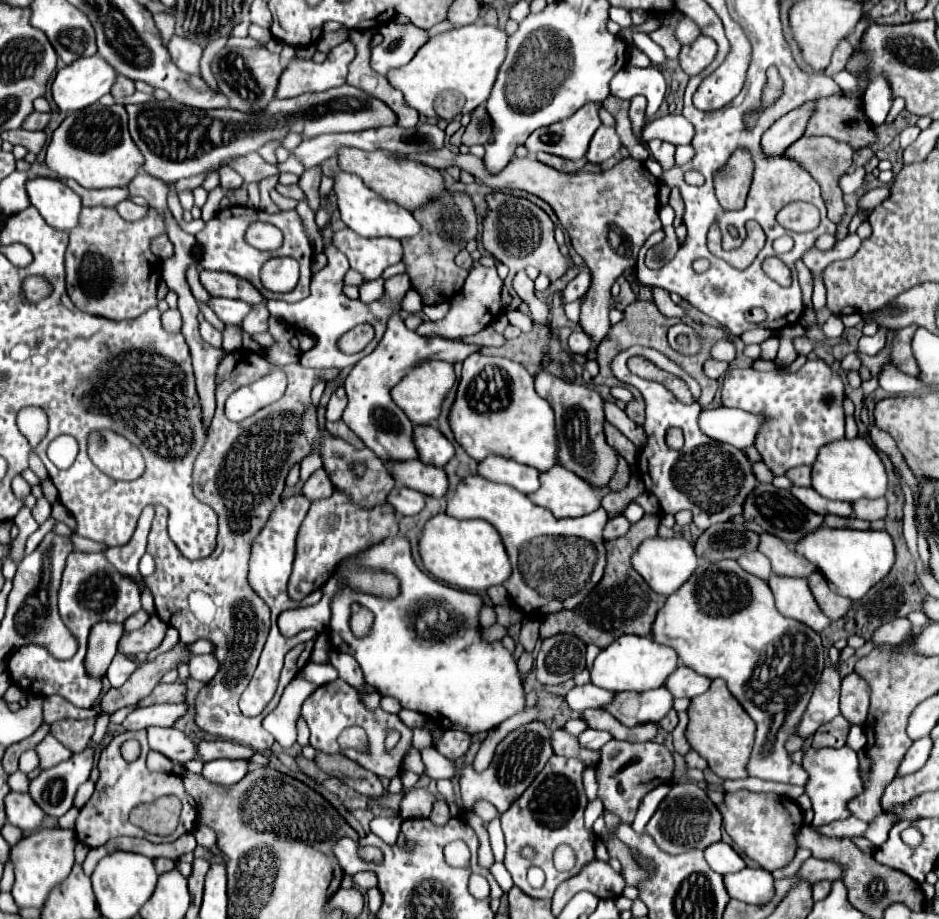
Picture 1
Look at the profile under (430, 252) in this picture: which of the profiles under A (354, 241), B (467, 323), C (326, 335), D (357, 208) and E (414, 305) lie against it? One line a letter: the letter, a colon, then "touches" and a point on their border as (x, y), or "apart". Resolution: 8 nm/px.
A: touches (402, 249)
B: touches (465, 279)
C: touches (409, 279)
D: touches (420, 227)
E: touches (419, 294)

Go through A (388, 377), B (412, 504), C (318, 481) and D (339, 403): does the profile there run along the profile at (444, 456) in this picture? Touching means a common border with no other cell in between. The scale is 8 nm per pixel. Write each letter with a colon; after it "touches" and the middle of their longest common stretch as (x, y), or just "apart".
A: touches (415, 444)
B: apart
C: apart
D: apart

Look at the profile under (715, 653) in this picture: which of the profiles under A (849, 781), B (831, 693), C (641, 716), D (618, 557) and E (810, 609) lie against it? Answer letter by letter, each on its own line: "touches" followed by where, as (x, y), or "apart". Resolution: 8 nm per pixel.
A: touches (807, 774)
B: touches (807, 706)
C: apart
D: touches (656, 615)
E: touches (786, 615)

